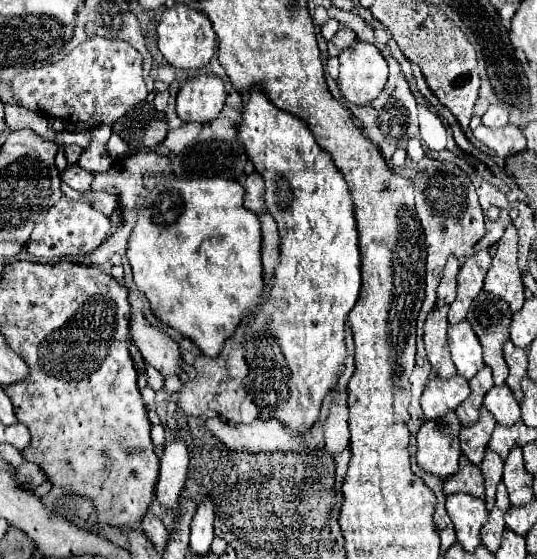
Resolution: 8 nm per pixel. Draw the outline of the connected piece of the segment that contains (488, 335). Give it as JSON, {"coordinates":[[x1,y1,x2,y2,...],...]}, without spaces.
{"coordinates":[[481,290,481,294,473,300,467,320,483,346,483,360,487,366,491,366,495,384,497,386,505,384,507,364,503,360,503,344,509,340,509,324,511,324,509,304]]}

